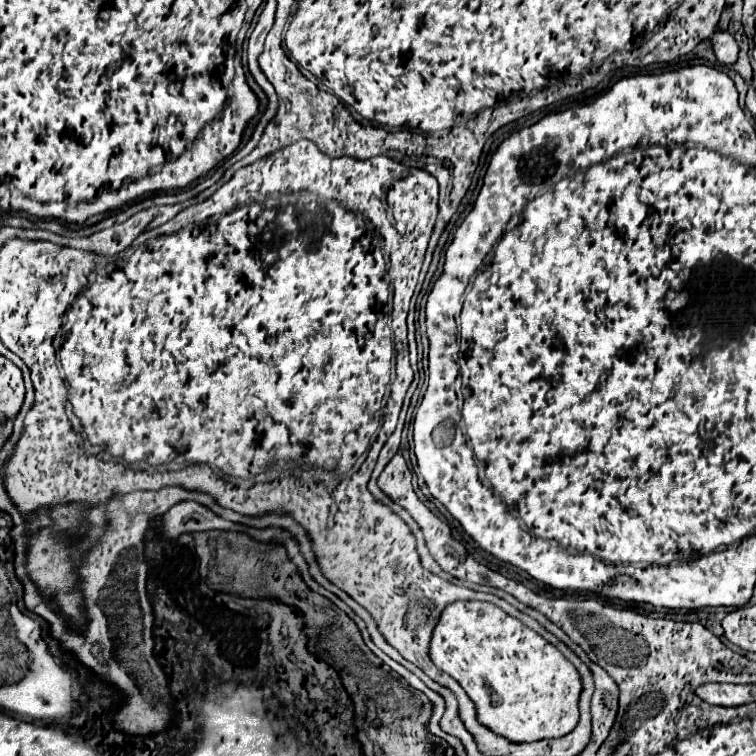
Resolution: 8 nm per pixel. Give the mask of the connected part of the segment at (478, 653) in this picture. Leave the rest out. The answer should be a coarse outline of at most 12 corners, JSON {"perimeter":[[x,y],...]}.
{"perimeter":[[454,601],[428,655],[510,743],[578,725],[582,677],[492,603]]}

